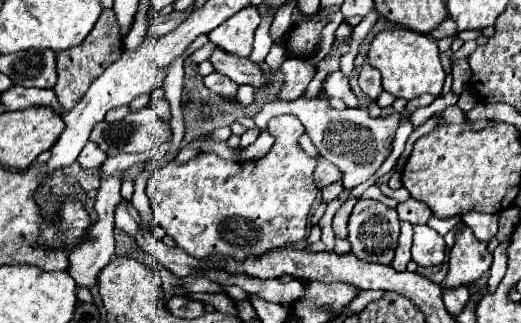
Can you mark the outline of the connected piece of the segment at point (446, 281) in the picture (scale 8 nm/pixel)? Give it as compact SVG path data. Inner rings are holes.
M465 228L457 238L455 246L449 252L449 270L443 278L443 288L469 288L481 278L489 266L493 256L487 252L487 244L475 240L471 228Z

